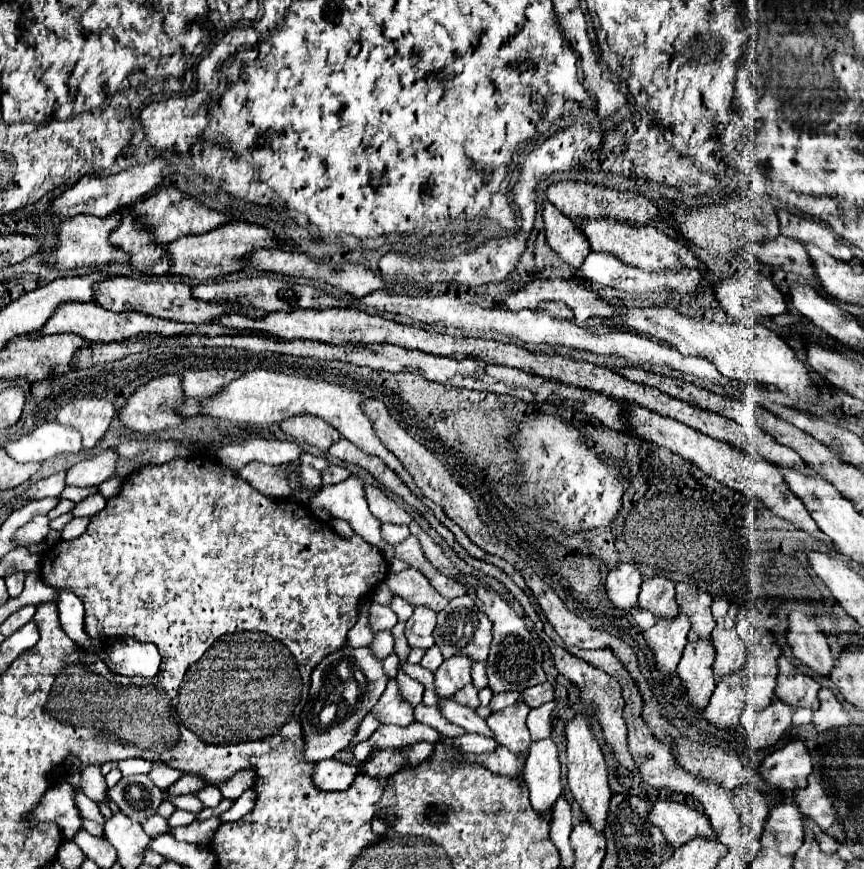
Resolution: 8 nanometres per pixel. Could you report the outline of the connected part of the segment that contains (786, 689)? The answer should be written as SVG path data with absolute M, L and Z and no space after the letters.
M785 656L779 658L779 674L777 674L777 686L775 686L777 700L793 708L817 710L819 706L817 692L819 692L817 680L795 670L795 666Z

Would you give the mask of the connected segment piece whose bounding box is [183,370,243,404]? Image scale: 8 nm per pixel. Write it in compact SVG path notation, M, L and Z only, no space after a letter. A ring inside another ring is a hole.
M201 370L201 372L185 372L183 374L183 390L187 398L197 400L199 404L205 402L205 398L217 394L223 384L233 382L233 378L239 378L243 372L235 370Z

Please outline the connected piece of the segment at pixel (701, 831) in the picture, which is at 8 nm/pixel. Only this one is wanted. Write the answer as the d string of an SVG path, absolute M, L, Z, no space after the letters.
M657 800L649 812L649 818L655 818L657 828L663 832L663 836L673 844L681 846L693 836L703 838L717 838L715 830L709 822L709 818L695 808L689 808L679 802L669 800Z

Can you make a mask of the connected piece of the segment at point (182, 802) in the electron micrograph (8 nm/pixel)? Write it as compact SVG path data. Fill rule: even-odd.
M165 790L165 800L171 800L177 808L181 808L181 810L189 810L189 812L193 812L193 814L197 814L199 810L203 810L205 806L201 806L201 802L199 802L199 798L195 798L195 796L179 796L179 798L173 798L173 796L169 796L167 794L167 790Z

